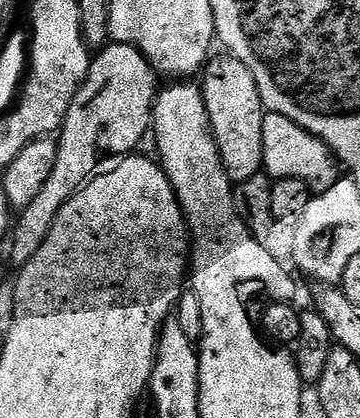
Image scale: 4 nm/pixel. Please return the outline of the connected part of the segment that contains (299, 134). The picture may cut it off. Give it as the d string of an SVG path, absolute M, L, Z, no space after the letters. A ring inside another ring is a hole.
M267 112L262 119L262 163L266 175L273 180L296 178L310 186L311 192L323 193L332 187L340 176L337 157L316 136L286 116Z

